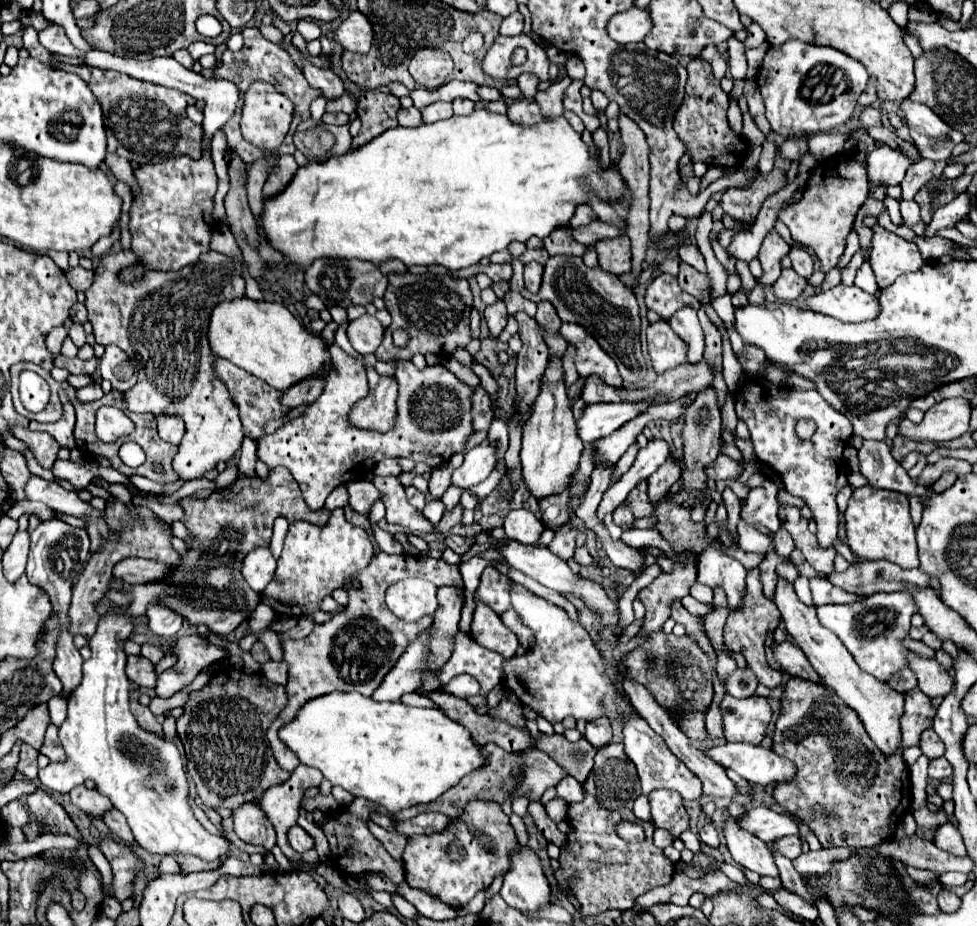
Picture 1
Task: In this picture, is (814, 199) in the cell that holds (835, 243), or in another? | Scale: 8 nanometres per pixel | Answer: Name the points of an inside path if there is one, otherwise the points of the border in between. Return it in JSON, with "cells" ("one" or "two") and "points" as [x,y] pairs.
{"cells":"one","points":[[825,221]]}

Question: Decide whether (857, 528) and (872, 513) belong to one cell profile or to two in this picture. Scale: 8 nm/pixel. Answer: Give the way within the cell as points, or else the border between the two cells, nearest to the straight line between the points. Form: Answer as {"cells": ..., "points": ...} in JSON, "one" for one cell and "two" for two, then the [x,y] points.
{"cells":"one","points":[[865,520]]}

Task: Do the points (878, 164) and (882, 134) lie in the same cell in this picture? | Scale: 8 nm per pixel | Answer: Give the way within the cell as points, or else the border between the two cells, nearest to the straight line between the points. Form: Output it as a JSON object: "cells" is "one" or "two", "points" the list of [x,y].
{"cells":"two","points":[[878,144],[888,144],[889,146],[891,146],[891,148],[899,149],[901,152],[906,153],[907,156],[912,157],[914,159],[914,163]]}

